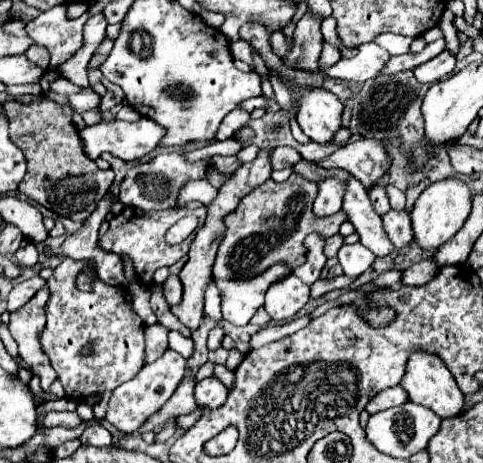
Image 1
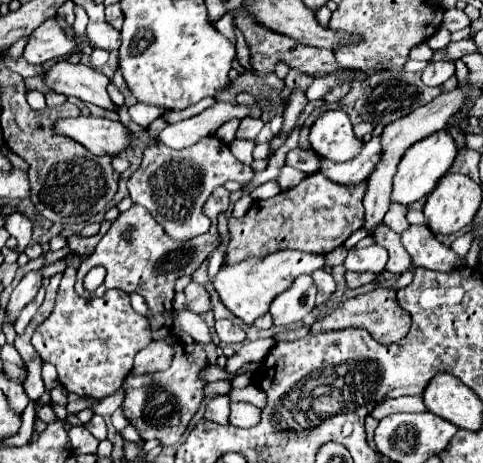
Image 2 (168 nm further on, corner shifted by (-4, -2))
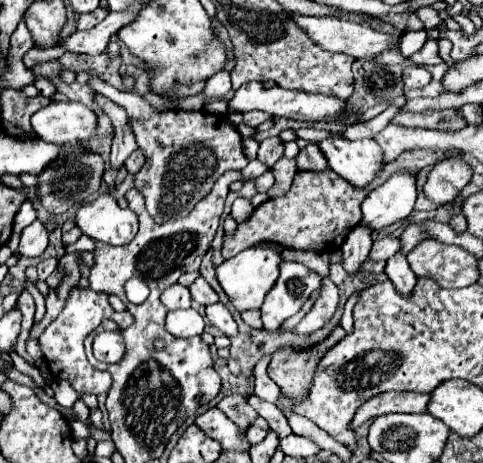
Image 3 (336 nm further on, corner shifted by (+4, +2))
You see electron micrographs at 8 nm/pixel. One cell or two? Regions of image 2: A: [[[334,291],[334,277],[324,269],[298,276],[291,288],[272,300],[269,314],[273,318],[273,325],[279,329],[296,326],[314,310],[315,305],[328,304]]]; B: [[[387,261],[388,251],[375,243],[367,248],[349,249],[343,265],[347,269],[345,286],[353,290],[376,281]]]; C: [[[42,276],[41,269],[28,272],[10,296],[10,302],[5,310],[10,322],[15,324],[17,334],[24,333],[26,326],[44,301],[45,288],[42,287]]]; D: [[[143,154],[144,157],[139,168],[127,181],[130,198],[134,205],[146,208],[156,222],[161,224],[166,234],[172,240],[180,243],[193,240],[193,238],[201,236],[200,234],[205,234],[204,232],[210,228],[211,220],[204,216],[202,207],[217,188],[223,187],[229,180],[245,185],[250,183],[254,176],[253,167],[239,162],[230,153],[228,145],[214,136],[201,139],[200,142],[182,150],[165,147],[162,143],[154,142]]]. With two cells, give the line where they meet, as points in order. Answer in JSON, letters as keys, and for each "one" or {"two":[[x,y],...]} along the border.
{"A":{"two":[[310,275],[316,288],[315,304]]},"B":{"two":[[347,271],[372,271],[378,274]]},"C":{"two":[[41,286],[35,296],[19,311],[15,323]]},"D":"one"}

